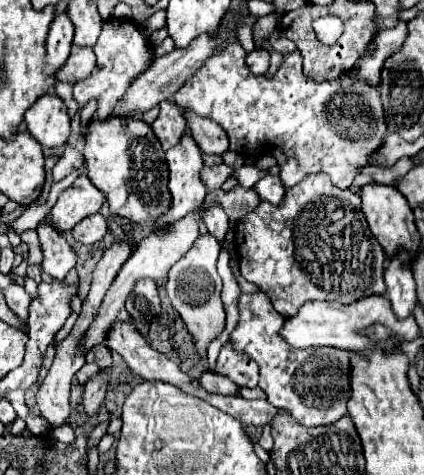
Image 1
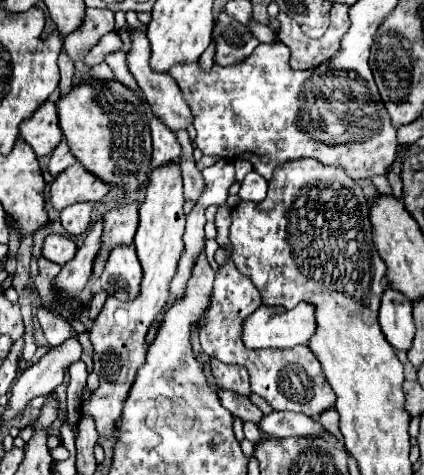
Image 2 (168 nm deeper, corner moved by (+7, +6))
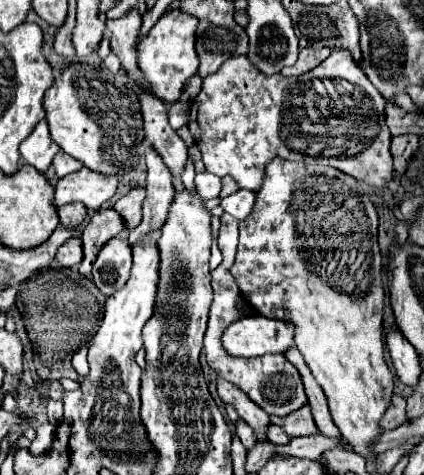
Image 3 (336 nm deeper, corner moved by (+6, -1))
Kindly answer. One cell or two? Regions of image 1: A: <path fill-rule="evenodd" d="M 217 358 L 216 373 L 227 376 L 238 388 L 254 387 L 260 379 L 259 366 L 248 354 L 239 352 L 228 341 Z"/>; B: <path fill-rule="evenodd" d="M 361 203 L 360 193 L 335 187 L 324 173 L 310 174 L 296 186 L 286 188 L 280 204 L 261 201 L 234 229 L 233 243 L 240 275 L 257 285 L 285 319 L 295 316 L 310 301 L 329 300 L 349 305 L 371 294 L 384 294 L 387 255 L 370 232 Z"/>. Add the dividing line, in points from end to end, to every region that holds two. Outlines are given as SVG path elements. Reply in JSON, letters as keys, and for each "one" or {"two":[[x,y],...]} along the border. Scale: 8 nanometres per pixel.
{"A":"one","B":"one"}

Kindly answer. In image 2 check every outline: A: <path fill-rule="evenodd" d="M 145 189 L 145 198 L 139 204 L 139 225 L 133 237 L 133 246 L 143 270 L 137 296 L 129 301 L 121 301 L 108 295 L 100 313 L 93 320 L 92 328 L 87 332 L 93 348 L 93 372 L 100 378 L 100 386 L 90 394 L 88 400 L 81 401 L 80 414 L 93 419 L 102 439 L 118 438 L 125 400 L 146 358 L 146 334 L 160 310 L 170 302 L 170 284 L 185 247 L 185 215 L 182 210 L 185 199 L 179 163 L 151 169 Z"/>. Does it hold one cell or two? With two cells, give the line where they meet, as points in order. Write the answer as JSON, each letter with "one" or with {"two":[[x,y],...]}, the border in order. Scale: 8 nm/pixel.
{"A":"one"}

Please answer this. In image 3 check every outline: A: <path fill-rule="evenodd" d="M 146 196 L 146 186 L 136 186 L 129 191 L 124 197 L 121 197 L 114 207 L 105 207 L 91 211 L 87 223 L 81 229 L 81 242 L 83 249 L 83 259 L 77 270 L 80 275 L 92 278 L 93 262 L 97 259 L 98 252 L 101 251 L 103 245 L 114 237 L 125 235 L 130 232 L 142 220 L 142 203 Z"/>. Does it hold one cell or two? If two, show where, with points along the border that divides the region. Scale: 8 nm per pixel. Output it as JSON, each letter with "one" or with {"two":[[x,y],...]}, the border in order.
{"A":{"two":[[111,208],[114,208],[123,220],[126,232]]}}

